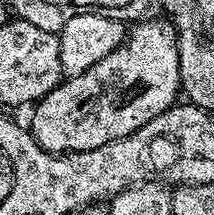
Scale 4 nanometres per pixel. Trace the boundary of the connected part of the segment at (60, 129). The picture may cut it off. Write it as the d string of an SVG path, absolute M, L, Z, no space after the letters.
M162 18L139 20L129 29L121 46L108 54L108 58L100 58L100 62L84 70L84 74L63 79L44 99L37 101L33 105L34 117L28 121L28 127L34 133L35 142L49 152L96 150L96 146L124 138L140 130L140 126L152 122L152 118L164 114L164 110L179 99L181 87L175 29Z

